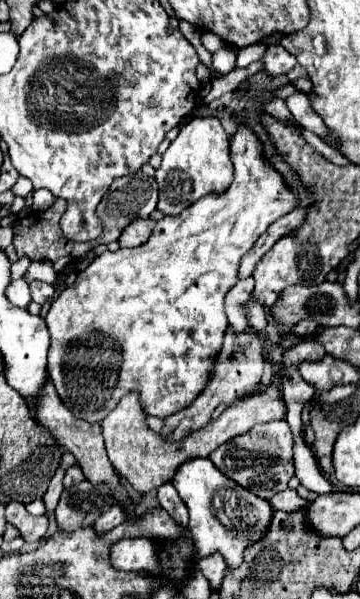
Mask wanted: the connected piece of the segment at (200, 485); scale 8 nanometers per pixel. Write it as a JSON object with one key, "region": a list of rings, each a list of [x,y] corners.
{"region":[[[208,458],[184,462],[178,468],[172,484],[190,512],[188,530],[192,534],[196,562],[218,552],[228,568],[240,566],[244,560],[244,550],[252,542],[258,542],[264,536],[264,530],[268,530],[268,522],[274,514],[272,506],[236,482],[224,478],[224,474],[216,470]]]}

